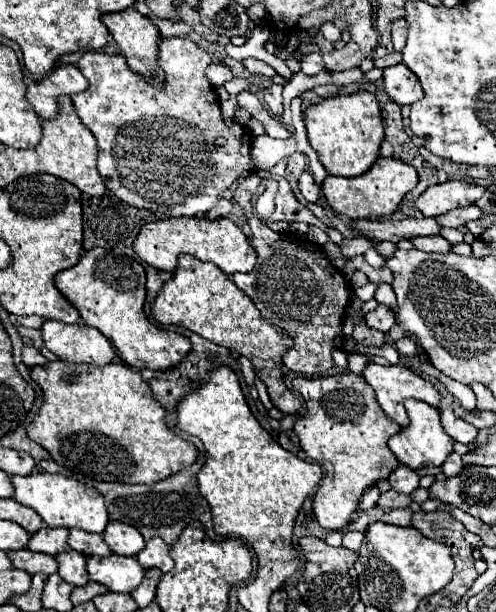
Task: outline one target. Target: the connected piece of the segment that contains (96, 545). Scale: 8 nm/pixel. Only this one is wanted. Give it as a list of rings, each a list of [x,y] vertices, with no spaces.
[[[70,529],[70,535],[68,535],[68,545],[86,555],[86,557],[92,557],[92,555],[98,555],[98,557],[106,557],[110,555],[112,551],[106,547],[102,535],[96,535],[96,533],[84,533],[82,529]]]

